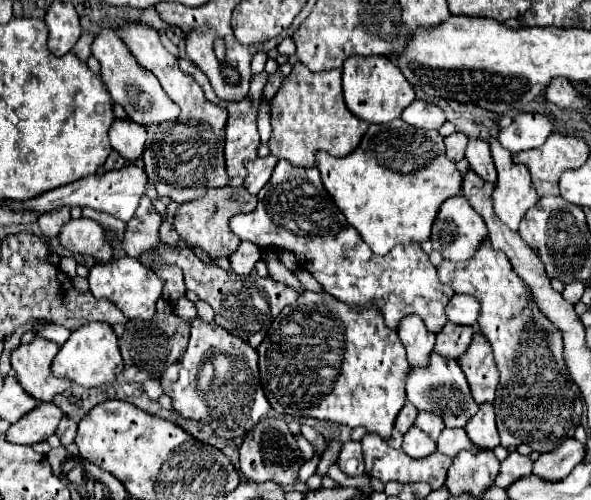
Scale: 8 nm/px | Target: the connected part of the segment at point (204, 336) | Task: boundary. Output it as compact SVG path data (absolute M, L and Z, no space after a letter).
M202 319L192 323L188 351L164 371L160 383L164 393L172 397L174 411L186 419L202 419L224 439L248 433L270 411L260 385L256 349L220 325L204 323Z

